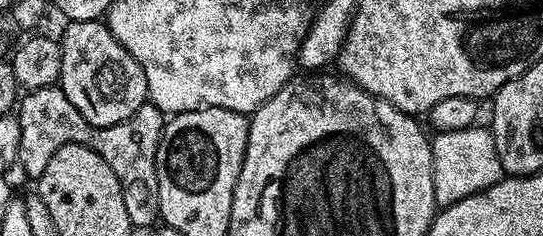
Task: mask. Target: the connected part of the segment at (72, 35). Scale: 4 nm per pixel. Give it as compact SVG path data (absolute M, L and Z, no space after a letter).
M96 19L79 21L78 23L69 21L64 24L65 32L59 35L61 44L61 78L59 86L61 92L79 109L79 113L93 127L110 127L116 123L121 123L125 119L130 119L132 115L142 107L147 101L149 90L143 69L123 45L110 33L108 26L104 22Z

